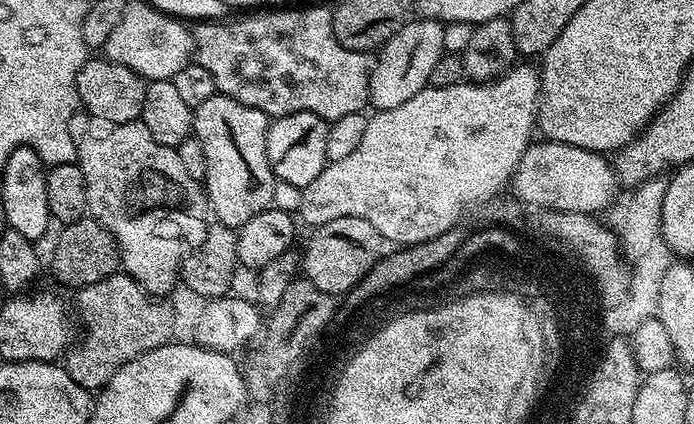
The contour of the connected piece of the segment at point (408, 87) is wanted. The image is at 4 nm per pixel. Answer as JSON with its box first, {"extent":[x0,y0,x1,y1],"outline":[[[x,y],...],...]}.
{"extent":[368,18,445,111],"outline":[[[427,18],[409,19],[400,25],[399,30],[384,43],[383,48],[379,49],[377,56],[380,57],[375,57],[372,66],[371,77],[368,79],[368,97],[373,109],[384,111],[402,106],[403,102],[408,102],[410,98],[429,85],[430,70],[434,70],[434,66],[438,63],[438,58],[445,55],[444,43],[442,42],[443,33],[444,24],[439,20],[429,20]]]}

